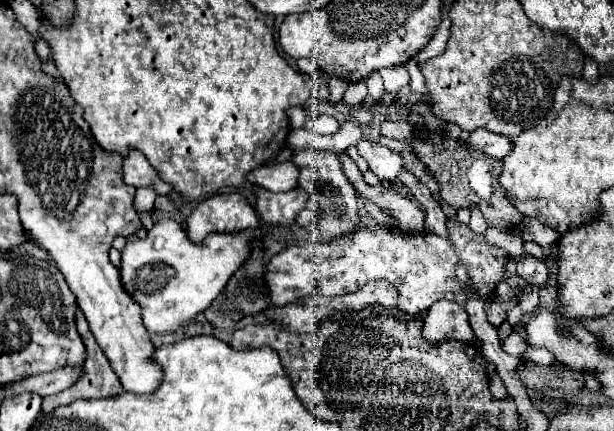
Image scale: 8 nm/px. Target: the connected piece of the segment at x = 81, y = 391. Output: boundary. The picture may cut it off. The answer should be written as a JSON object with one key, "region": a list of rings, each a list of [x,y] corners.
{"region":[[[81,310],[77,312],[77,330],[83,338],[83,344],[87,348],[87,358],[83,362],[83,378],[79,378],[75,382],[75,386],[67,388],[65,392],[59,392],[55,396],[45,396],[43,404],[41,404],[41,412],[43,414],[51,414],[55,408],[63,406],[63,404],[71,404],[75,400],[75,396],[81,398],[111,398],[111,396],[119,396],[123,392],[123,386],[117,378],[117,374],[113,372],[107,356],[103,354],[103,350],[99,348],[99,344],[95,342],[89,324],[85,320],[85,316],[81,314]]]}

